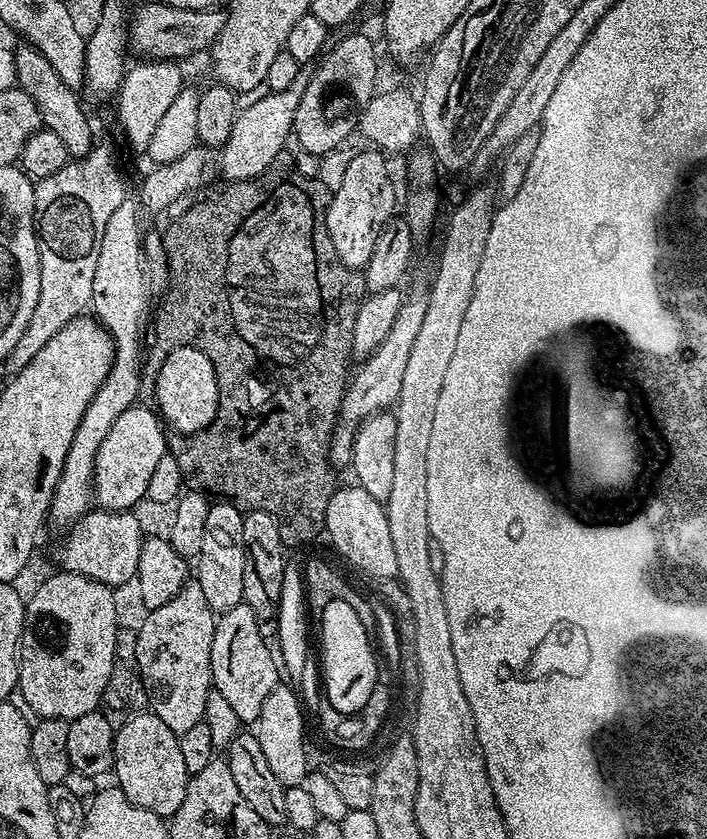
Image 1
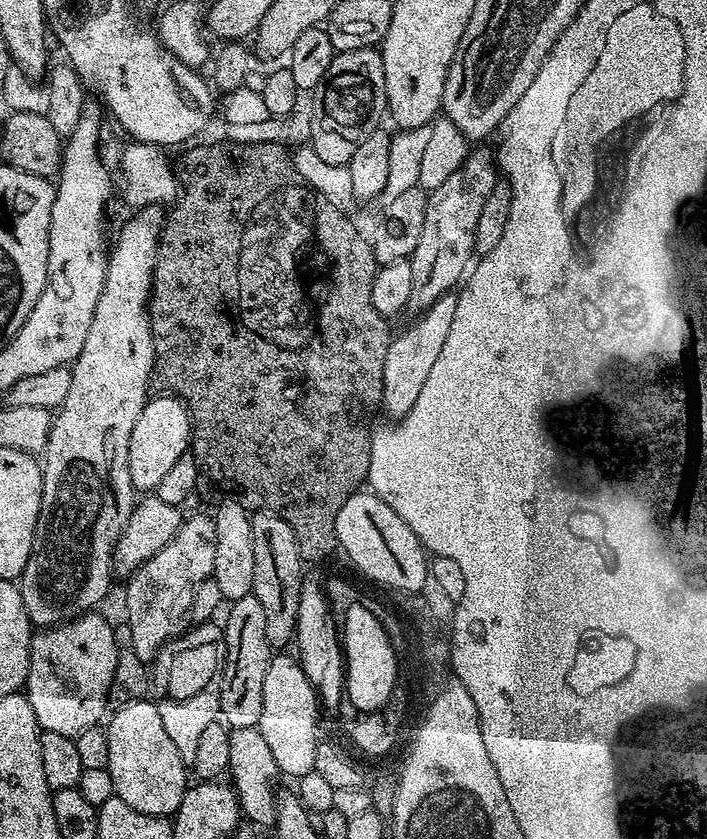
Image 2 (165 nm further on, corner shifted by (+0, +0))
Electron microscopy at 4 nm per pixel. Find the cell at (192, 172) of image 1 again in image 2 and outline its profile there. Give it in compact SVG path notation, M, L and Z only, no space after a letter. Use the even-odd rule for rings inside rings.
M152 204L139 209L124 224L120 237L110 248L108 258L108 269L104 279L104 289L98 298L98 306L94 310L94 322L90 322L90 330L86 333L86 342L82 345L82 354L73 360L70 367L72 377L70 378L70 391L66 394L66 402L58 410L58 415L53 419L52 429L48 435L48 445L42 453L42 471L44 473L44 489L42 490L42 506L36 523L36 533L32 543L32 553L26 562L26 570L22 570L18 587L20 597L24 603L24 609L28 611L28 619L32 621L37 629L54 628L58 624L65 624L68 620L74 620L86 612L99 609L100 603L108 596L112 588L112 576L114 577L114 553L116 543L120 541L122 530L135 510L138 503L138 489L132 485L130 478L130 466L128 455L130 454L130 434L134 434L134 422L138 422L138 414L142 414L146 401L149 399L148 379L154 376L154 365L156 355L154 354L154 338L152 337L152 319L148 317L148 301L152 299L152 275L156 269L156 255L160 249L162 229L166 224L166 212L159 204Z

